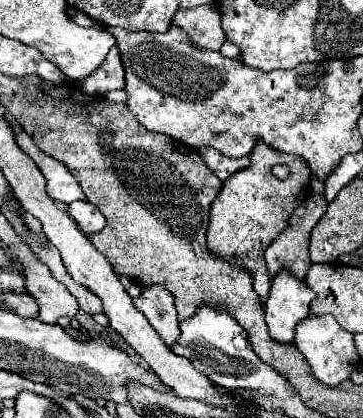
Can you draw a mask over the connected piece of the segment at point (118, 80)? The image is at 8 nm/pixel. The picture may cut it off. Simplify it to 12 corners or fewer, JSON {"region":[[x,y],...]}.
{"region":[[113,46],[103,66],[79,82],[89,94],[125,88],[119,48]]}

